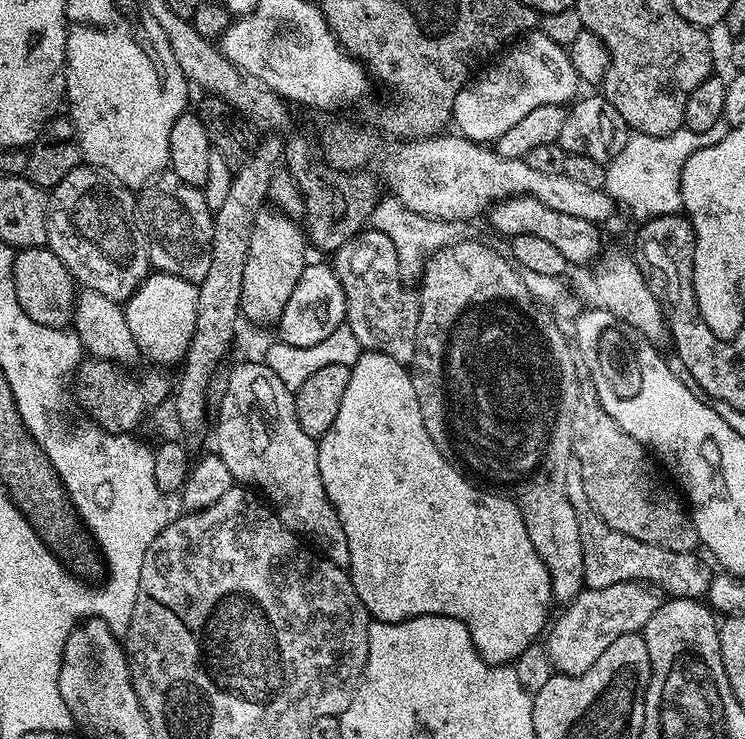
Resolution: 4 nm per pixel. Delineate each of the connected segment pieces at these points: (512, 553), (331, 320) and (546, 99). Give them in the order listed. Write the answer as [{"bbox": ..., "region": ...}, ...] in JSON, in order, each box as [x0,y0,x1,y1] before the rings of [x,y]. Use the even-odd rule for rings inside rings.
[{"bbox":[318,351,554,665],"region":[[[365,351],[351,365],[351,369],[350,382],[346,385],[346,394],[342,394],[342,407],[338,410],[338,418],[334,418],[334,426],[330,426],[330,430],[326,430],[326,434],[318,441],[318,470],[322,474],[322,486],[338,514],[338,522],[342,522],[342,530],[346,530],[346,546],[350,546],[347,571],[351,575],[354,590],[358,590],[358,598],[362,598],[373,621],[381,620],[387,624],[412,620],[415,616],[454,618],[466,626],[478,654],[486,663],[511,665],[533,644],[538,637],[536,635],[545,631],[549,623],[548,607],[553,607],[554,604],[548,567],[544,565],[538,550],[534,550],[534,542],[530,542],[526,534],[526,522],[520,513],[519,503],[515,499],[507,500],[496,492],[475,488],[455,468],[456,464],[451,459],[439,453],[430,434],[426,434],[426,425],[422,423],[422,410],[418,410],[418,397],[414,394],[414,382],[405,365],[381,352]]]},{"bbox":[279,263,346,346],"region":[[[305,263],[302,278],[298,278],[298,286],[294,286],[294,294],[290,294],[290,302],[286,302],[286,310],[282,310],[280,315],[279,339],[290,346],[314,346],[314,342],[330,338],[330,334],[342,327],[345,320],[346,298],[336,273],[327,263]]]},{"bbox":[451,30,578,146],"region":[[[539,30],[525,35],[522,43],[521,48],[509,47],[489,72],[473,75],[464,88],[458,90],[451,123],[454,128],[456,124],[455,131],[465,140],[475,140],[481,146],[495,142],[514,122],[522,122],[530,110],[543,104],[567,105],[577,95],[578,77],[565,45],[546,38]]]}]

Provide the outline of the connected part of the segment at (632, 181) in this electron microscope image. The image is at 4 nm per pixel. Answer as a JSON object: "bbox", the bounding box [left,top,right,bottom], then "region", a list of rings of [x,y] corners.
{"bbox":[606,119,729,218],"region":[[[722,119],[710,130],[695,132],[682,127],[665,136],[629,135],[622,154],[618,154],[606,168],[606,191],[617,205],[625,204],[639,218],[670,216],[681,211],[680,175],[686,162],[698,150],[714,146],[726,138],[729,123]]]}

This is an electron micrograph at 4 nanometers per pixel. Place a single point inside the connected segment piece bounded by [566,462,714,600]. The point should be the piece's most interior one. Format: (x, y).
(610, 557)

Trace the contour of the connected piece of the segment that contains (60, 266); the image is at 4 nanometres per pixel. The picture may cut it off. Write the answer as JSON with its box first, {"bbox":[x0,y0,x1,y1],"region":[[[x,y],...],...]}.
{"bbox":[10,246,76,328],"region":[[[47,246],[21,248],[13,255],[10,287],[23,312],[38,325],[65,328],[71,323],[76,283],[62,260]]]}

